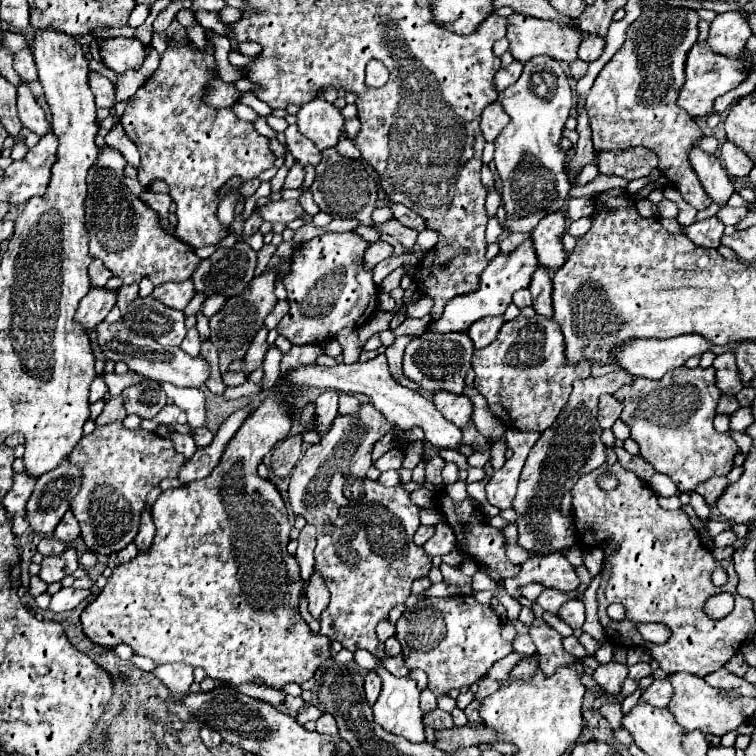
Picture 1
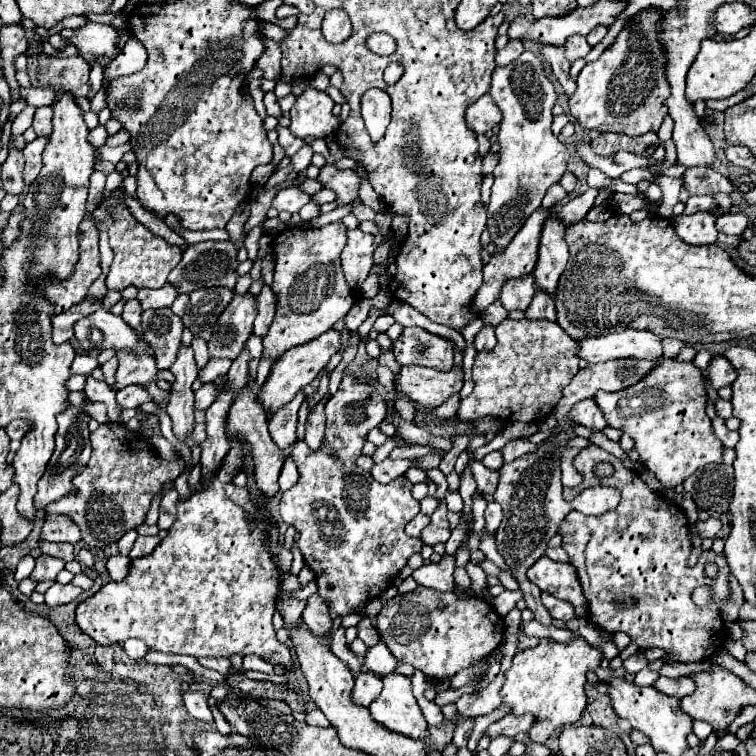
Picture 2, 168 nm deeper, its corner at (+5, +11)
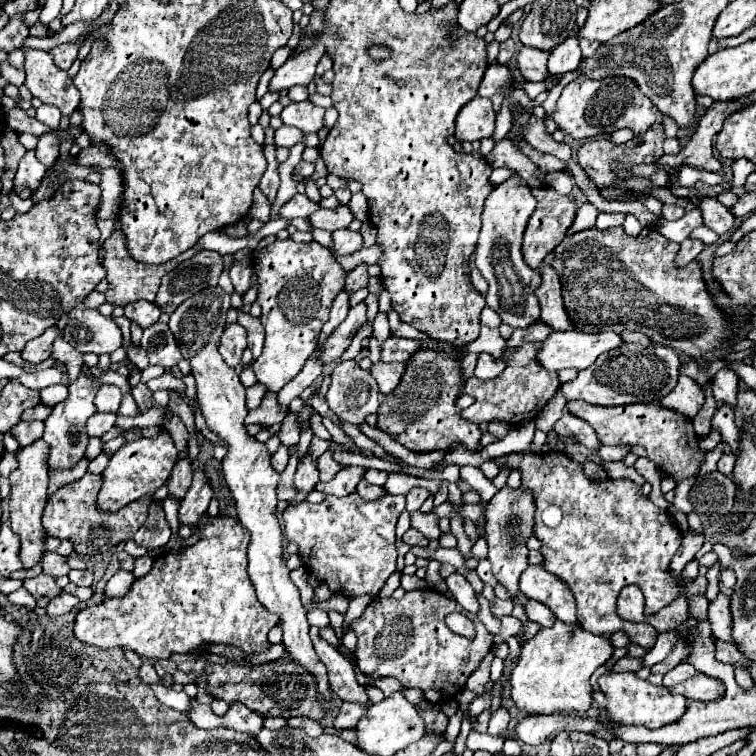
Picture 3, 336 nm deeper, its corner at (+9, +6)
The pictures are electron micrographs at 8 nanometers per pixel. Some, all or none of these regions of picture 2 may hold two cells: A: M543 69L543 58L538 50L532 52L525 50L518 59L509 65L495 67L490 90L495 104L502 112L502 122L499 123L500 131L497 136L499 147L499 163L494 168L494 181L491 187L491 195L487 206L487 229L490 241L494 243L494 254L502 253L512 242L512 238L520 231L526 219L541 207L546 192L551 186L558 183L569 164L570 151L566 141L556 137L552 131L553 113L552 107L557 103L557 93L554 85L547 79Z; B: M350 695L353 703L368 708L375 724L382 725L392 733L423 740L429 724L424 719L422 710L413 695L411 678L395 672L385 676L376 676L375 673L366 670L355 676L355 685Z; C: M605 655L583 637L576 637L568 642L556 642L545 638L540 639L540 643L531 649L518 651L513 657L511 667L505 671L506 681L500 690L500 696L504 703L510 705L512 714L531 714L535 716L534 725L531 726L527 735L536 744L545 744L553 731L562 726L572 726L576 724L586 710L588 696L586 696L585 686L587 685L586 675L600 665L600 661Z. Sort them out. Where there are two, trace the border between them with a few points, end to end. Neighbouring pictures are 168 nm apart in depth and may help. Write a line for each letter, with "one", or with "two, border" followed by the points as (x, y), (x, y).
A: one
B: two, border (381, 676), (381, 691), (368, 707)
C: one

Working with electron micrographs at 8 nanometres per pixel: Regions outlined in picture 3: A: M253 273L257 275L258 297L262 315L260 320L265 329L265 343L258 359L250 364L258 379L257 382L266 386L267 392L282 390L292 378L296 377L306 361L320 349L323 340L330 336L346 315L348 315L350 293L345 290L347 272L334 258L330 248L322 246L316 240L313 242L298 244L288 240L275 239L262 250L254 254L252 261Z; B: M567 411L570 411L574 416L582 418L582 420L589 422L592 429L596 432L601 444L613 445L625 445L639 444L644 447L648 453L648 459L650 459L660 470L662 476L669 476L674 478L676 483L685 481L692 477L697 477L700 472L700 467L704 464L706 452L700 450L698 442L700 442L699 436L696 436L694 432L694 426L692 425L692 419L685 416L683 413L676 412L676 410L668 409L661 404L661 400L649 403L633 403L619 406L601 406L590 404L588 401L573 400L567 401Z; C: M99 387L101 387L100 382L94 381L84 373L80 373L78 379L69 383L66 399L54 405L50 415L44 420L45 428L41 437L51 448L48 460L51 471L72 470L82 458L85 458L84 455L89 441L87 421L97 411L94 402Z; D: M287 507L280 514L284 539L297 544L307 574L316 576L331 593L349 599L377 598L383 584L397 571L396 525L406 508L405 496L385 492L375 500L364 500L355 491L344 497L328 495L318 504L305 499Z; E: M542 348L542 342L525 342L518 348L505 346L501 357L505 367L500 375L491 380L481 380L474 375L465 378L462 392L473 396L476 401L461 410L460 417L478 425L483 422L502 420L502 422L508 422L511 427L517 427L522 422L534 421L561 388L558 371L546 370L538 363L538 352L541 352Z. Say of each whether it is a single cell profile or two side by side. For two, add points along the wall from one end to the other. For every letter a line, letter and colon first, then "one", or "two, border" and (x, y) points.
A: two, border (344, 289), (333, 298), (328, 318), (321, 326), (318, 337), (319, 345)
B: one
C: one
D: one
E: one

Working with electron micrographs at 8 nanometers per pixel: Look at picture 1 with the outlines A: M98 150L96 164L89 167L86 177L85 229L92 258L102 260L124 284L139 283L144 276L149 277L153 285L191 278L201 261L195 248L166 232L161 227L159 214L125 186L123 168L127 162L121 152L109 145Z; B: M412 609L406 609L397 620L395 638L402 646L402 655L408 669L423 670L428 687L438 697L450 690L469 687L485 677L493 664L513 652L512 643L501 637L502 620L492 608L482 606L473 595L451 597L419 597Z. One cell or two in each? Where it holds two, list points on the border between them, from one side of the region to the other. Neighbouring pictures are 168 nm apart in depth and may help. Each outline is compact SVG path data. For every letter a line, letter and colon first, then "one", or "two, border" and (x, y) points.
A: one
B: one

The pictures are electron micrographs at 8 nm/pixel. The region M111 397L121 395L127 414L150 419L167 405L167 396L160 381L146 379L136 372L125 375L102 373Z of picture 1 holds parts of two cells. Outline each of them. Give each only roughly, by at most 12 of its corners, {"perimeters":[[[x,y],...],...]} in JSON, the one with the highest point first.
{"perimeters":[[[133,371],[125,375],[102,373],[111,397],[144,379]],[[160,381],[121,391],[127,414],[150,419],[167,405]]]}

